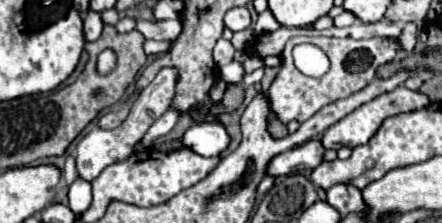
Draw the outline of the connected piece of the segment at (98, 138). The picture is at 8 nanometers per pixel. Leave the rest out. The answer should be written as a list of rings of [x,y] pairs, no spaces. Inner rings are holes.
[[[163,68],[155,80],[145,88],[141,90],[139,98],[135,100],[135,104],[131,106],[131,112],[127,116],[127,120],[115,128],[115,130],[103,130],[103,128],[95,128],[91,130],[79,144],[77,144],[77,172],[79,172],[79,178],[87,180],[87,182],[93,182],[107,166],[115,164],[115,162],[123,162],[127,160],[133,152],[135,152],[135,146],[141,142],[143,134],[147,132],[147,128],[159,118],[163,116],[163,112],[169,110],[169,104],[171,104],[171,98],[173,98],[173,92],[175,92],[175,80],[177,80],[177,70],[175,68]]]

